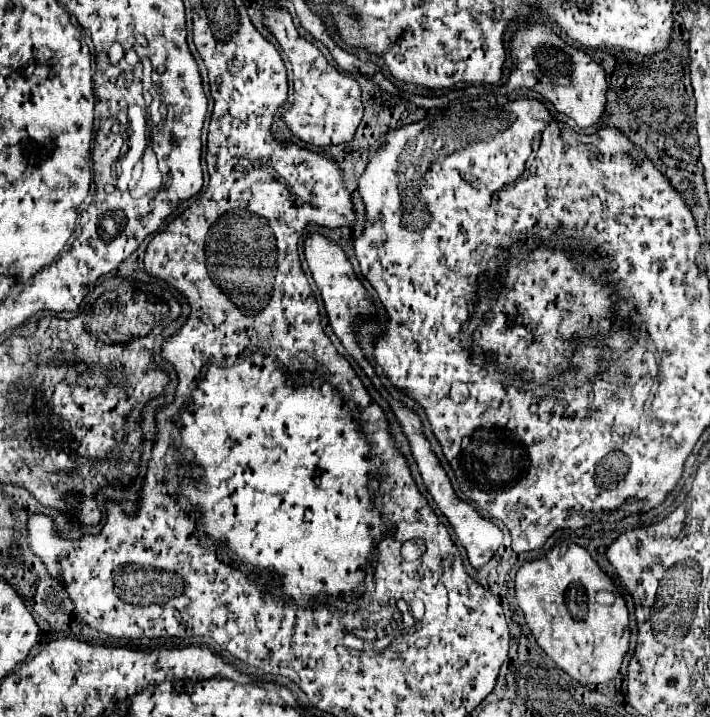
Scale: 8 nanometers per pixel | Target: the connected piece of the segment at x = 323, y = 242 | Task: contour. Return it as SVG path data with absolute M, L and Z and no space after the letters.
M313 234L305 240L305 258L307 258L307 264L309 264L309 270L311 270L311 276L321 292L321 298L323 298L323 304L325 304L325 310L327 310L327 318L329 318L329 324L335 332L335 336L341 340L341 344L345 346L345 350L357 360L357 364L363 368L363 372L375 380L375 372L373 368L369 366L369 362L363 358L363 350L359 348L357 344L357 334L351 326L355 314L373 314L375 308L367 296L367 290L363 288L361 280L357 278L357 274L353 272L353 266L351 262L347 260L345 252L341 250L341 246L337 246L335 242L331 242L329 238L321 236L321 234Z

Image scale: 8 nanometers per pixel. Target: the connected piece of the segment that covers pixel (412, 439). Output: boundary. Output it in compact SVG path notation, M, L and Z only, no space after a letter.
M397 406L397 414L395 414L395 416L397 416L397 422L399 422L403 434L405 434L407 440L409 440L411 454L413 454L413 458L415 458L415 462L417 462L417 468L419 468L419 472L421 472L421 478L423 478L423 484L425 484L427 492L431 494L431 498L435 500L437 508L443 512L443 516L445 516L445 518L449 520L449 524L453 526L459 542L465 546L471 566L473 566L473 568L481 568L481 566L487 564L489 558L497 552L497 548L499 548L499 544L501 544L501 540L503 540L503 532L501 532L491 520L483 518L471 504L467 504L467 502L463 502L463 500L457 498L457 494L455 494L455 490L453 490L453 486L451 486L445 470L441 468L441 464L439 464L437 456L433 454L427 438L423 436L423 428L421 428L419 416L417 416L415 412L409 412L409 410L403 408L403 406Z

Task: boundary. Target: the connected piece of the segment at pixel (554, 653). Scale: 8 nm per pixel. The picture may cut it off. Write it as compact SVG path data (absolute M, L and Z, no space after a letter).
M571 544L561 558L550 556L555 562L548 559L545 556L527 562L517 572L515 594L527 626L545 654L577 682L602 684L613 680L629 652L629 640L623 640L629 628L623 596L581 546Z

